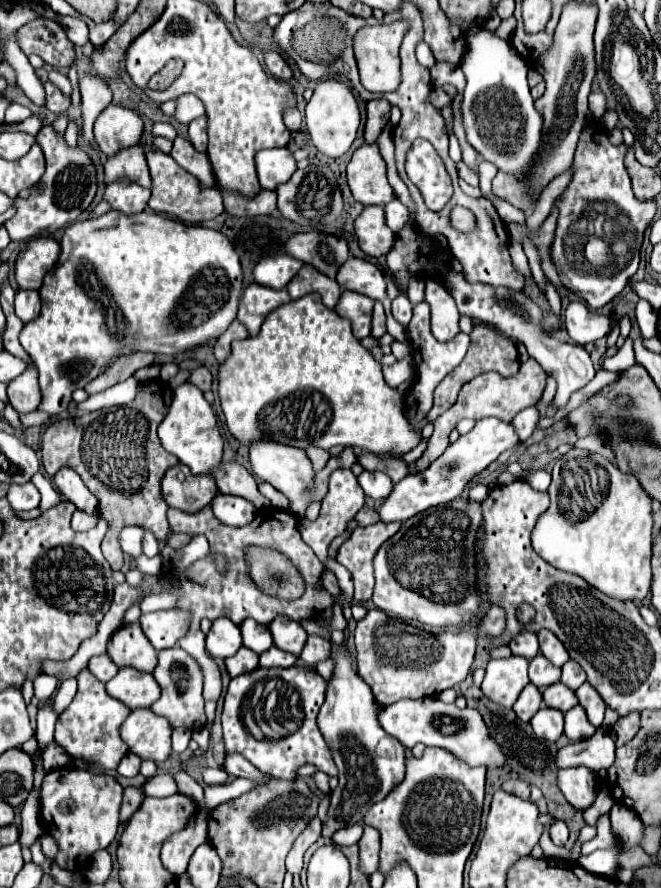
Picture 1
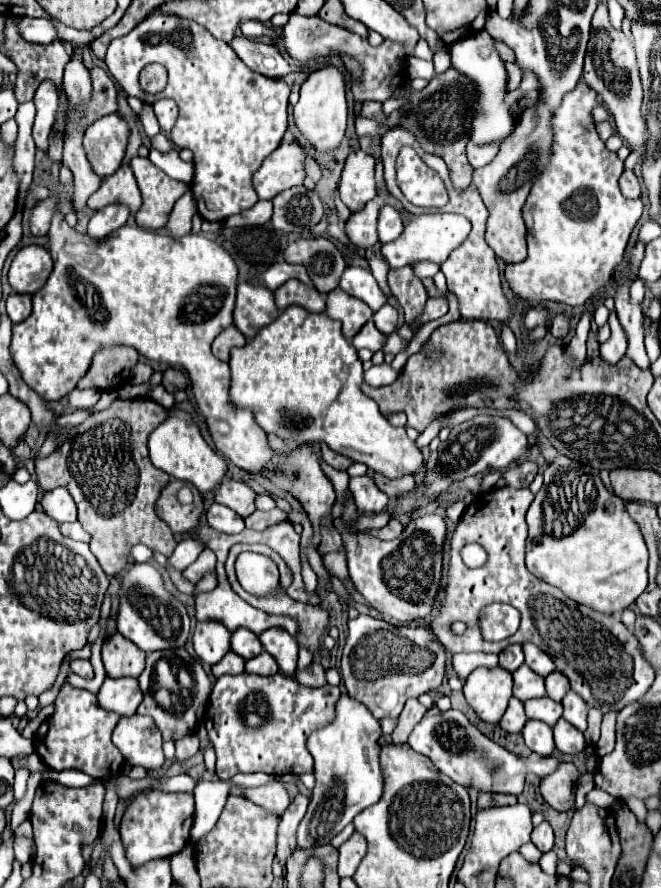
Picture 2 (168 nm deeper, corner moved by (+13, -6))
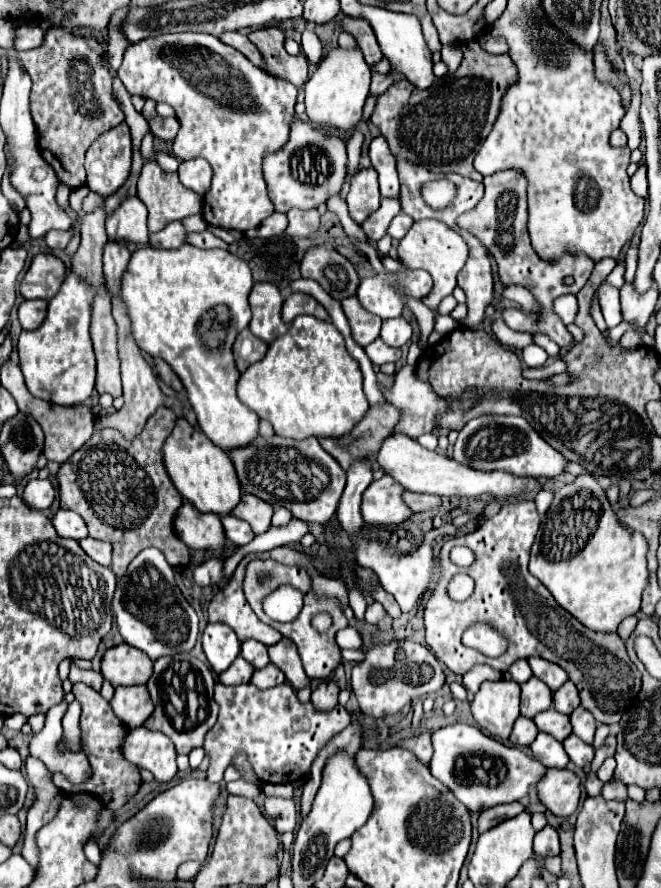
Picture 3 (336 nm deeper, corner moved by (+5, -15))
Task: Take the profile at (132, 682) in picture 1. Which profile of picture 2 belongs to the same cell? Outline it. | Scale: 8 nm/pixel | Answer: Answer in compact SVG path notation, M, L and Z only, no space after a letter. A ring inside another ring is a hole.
M107 677L97 693L99 705L105 711L119 713L121 717L131 717L139 703L143 701L143 693L139 689L137 679L133 677L121 677L121 679L111 679Z

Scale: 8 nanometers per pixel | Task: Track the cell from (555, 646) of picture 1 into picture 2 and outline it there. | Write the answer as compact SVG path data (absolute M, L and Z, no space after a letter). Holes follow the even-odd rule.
M525 643L523 645L523 653L525 653L525 665L529 665L537 675L547 677L549 673L555 671L555 663L537 645Z

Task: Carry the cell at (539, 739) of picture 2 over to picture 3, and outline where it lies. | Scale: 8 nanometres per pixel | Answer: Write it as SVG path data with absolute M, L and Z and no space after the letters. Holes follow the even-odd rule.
M545 732L537 734L531 744L531 750L533 756L547 768L565 768L569 762L569 756L563 752L563 744Z

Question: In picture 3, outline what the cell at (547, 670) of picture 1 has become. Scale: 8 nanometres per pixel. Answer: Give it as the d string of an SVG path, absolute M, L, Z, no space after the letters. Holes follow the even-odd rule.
M535 676L521 684L521 714L533 718L541 710L553 706L553 692L545 686L545 682L537 680Z

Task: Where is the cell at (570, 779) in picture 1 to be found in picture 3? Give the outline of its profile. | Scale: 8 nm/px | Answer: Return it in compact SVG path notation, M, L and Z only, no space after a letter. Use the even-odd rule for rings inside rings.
M547 770L537 784L539 798L555 816L571 816L577 810L581 796L581 780L575 772L563 770Z

